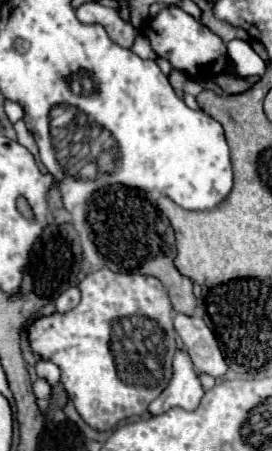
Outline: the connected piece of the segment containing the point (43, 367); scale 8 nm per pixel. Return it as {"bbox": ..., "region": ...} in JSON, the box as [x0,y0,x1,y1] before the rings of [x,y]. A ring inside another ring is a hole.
{"bbox":[34,360,60,388],"region":[[[40,360],[40,362],[36,362],[34,370],[36,370],[36,378],[46,380],[52,388],[58,384],[60,372],[58,372],[58,366],[56,366],[56,364],[52,364],[52,362],[48,362],[48,360]]]}

